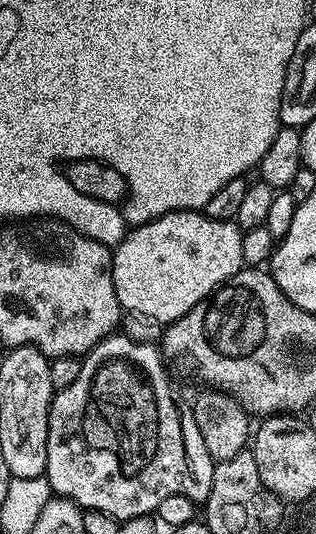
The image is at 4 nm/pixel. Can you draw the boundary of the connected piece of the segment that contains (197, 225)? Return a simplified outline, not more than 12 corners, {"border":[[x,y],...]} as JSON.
{"border":[[206,212],[145,222],[113,250],[115,295],[185,316],[244,269],[243,231]]}

